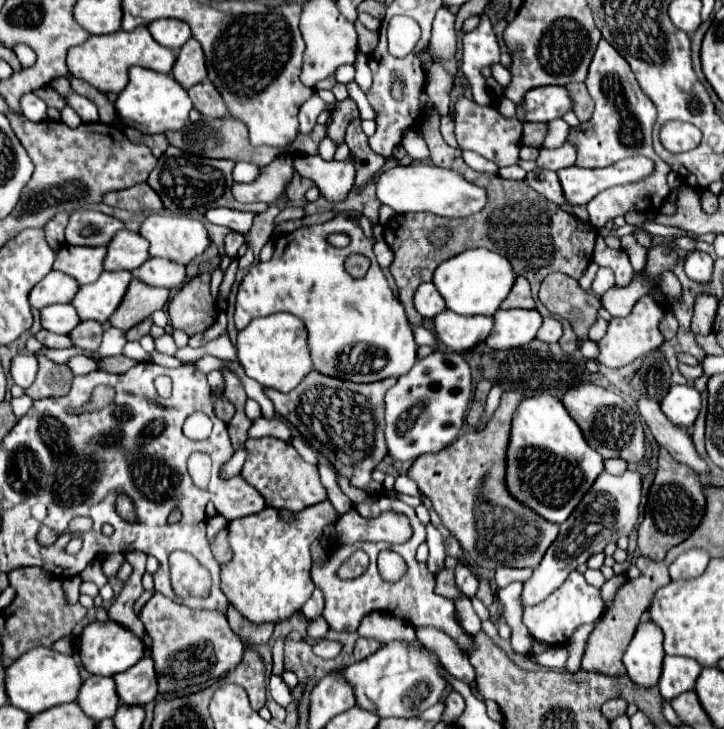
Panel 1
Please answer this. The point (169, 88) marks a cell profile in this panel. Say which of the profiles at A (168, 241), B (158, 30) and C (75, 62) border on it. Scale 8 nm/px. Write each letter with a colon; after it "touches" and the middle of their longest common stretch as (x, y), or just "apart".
A: apart
B: apart
C: touches (145, 67)

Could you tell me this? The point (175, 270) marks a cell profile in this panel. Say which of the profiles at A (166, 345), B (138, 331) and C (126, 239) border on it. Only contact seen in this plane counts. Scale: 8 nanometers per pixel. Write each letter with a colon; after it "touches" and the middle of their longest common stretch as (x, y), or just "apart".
A: apart
B: apart
C: touches (141, 264)

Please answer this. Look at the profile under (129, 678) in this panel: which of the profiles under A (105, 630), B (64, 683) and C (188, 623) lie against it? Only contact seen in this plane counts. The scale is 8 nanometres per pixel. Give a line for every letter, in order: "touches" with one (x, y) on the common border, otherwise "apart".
A: touches (128, 668)
B: apart
C: touches (156, 674)

